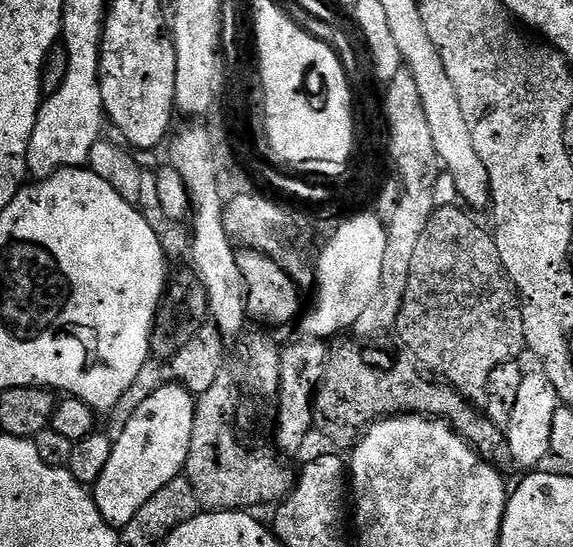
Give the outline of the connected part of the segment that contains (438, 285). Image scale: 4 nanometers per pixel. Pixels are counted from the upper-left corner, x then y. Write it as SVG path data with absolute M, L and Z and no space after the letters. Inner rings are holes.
M441 205L437 208L426 224L426 232L422 232L418 245L414 247L394 334L400 337L401 344L409 350L405 351L425 371L453 386L463 398L480 404L486 396L490 372L498 364L519 359L519 354L525 353L522 332L524 308L520 295L504 270L502 256L498 256L495 237L489 231L487 234L471 218L473 215L467 209L456 206Z

